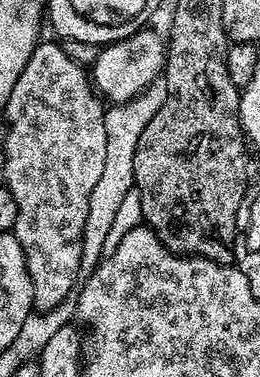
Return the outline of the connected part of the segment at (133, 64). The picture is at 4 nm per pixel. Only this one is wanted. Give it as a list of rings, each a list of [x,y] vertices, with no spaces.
[[[141,27],[128,37],[100,50],[91,66],[92,86],[106,102],[122,103],[139,96],[154,80],[162,76],[165,67],[167,41],[153,29]]]

